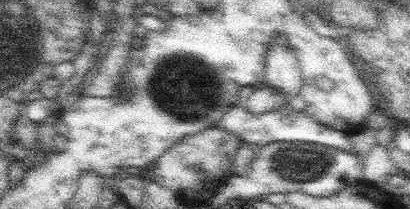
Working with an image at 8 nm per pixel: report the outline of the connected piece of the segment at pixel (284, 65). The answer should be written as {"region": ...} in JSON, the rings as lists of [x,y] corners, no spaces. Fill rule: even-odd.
{"region":[[[274,35],[268,45],[263,83],[282,92],[288,104],[300,94],[303,87],[301,65],[296,59],[296,52],[282,35]]]}

